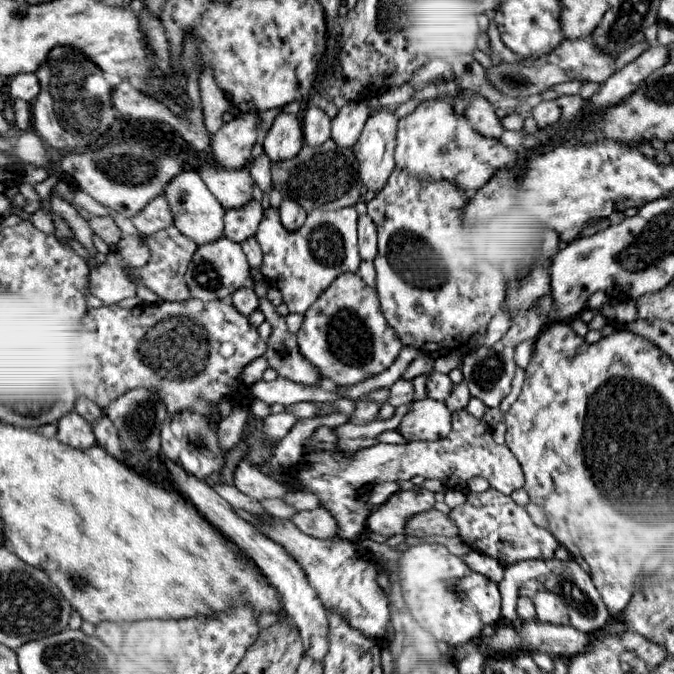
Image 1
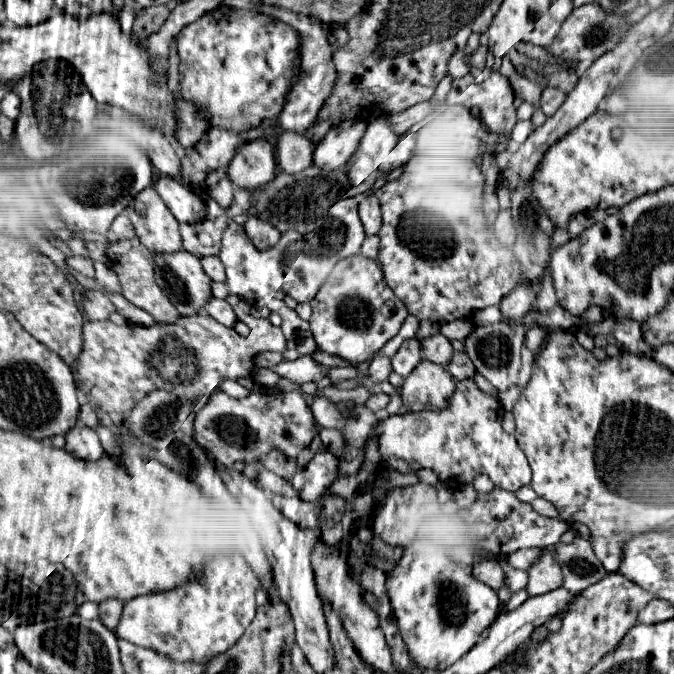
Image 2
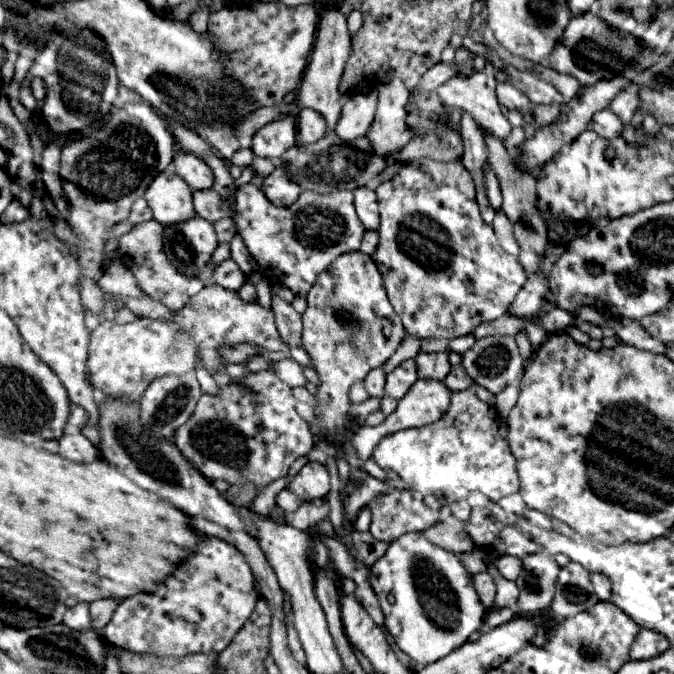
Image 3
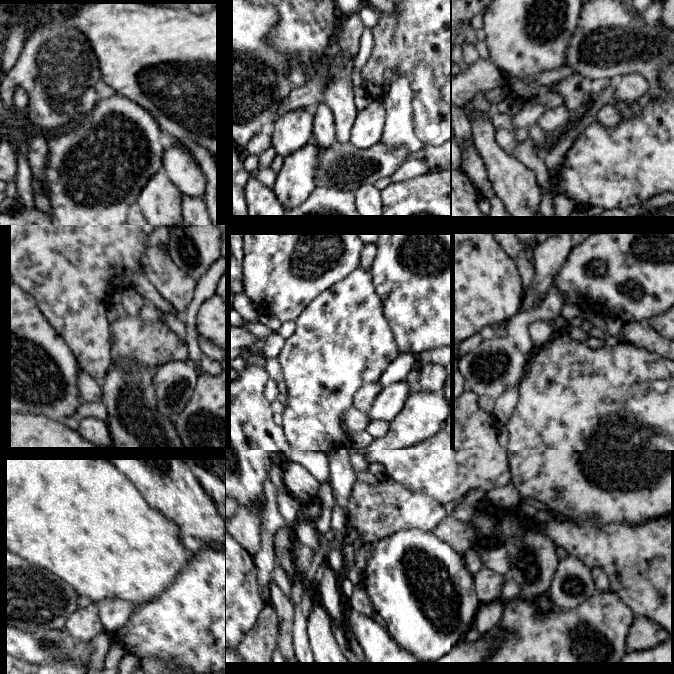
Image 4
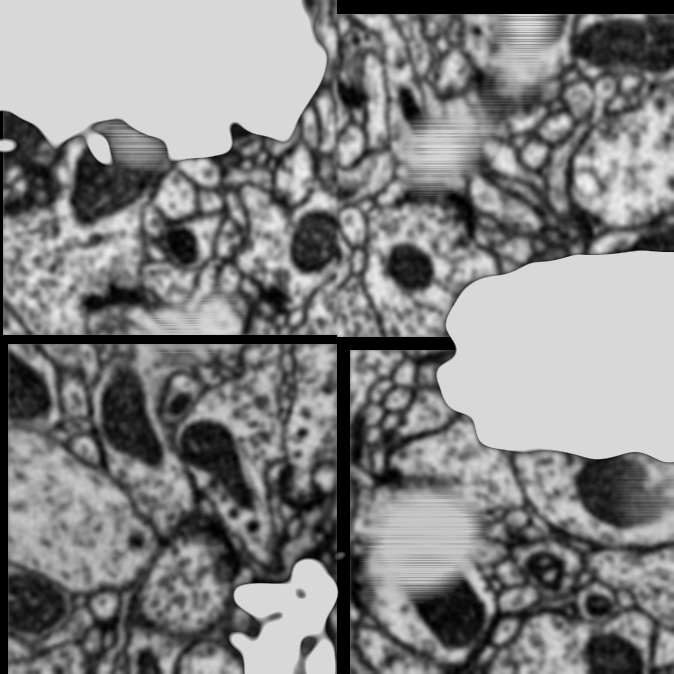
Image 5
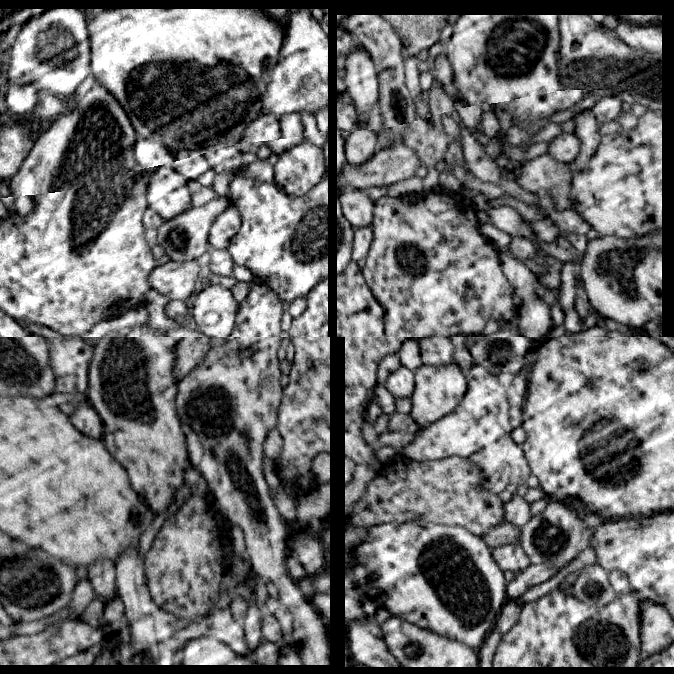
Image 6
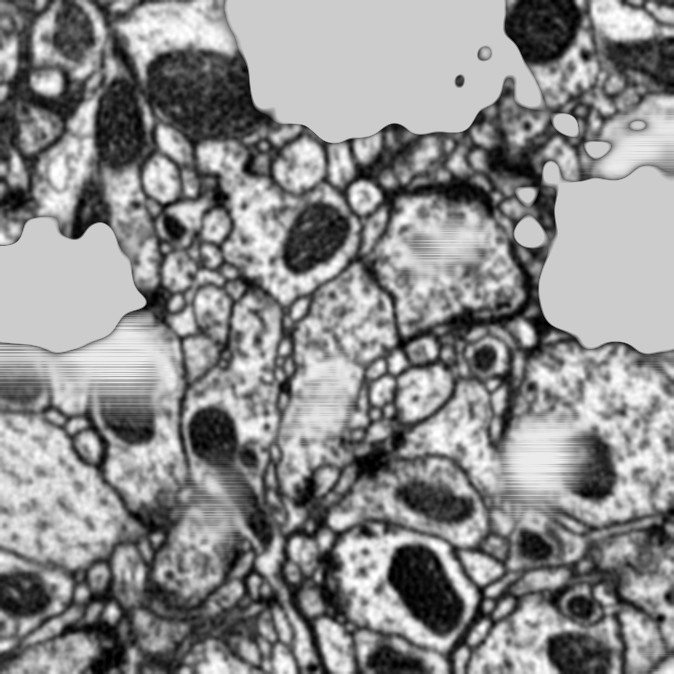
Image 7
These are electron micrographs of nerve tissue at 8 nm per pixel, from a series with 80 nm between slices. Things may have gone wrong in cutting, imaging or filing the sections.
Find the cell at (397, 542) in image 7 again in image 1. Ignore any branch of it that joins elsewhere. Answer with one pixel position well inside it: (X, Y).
(448, 597)

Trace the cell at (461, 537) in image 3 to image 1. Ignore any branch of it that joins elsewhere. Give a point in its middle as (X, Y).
(431, 522)

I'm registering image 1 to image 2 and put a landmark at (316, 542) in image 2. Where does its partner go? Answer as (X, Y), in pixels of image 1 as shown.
(312, 547)

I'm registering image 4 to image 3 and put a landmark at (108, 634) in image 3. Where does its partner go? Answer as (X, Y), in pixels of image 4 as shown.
(118, 643)

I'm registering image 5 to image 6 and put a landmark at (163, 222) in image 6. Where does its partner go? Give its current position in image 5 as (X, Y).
(167, 219)

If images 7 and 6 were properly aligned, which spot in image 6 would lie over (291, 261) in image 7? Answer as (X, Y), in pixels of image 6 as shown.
(295, 259)

